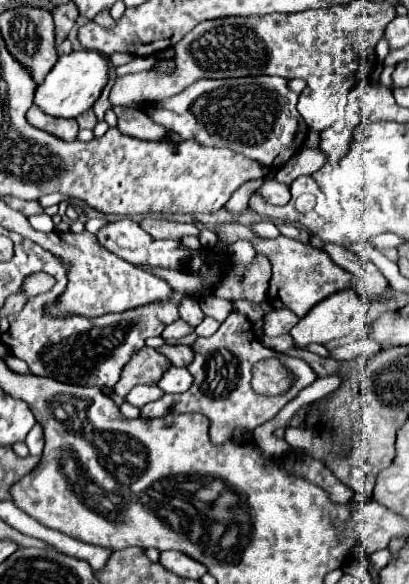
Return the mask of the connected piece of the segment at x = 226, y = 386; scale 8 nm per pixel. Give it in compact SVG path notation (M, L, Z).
M232 310L228 314L228 318L220 324L220 328L208 336L208 338L196 338L196 342L192 344L196 358L192 360L192 364L188 366L190 374L194 376L194 384L190 386L190 390L182 392L182 394L166 394L156 402L150 402L142 408L142 416L144 418L158 418L158 416L166 416L166 414L182 414L182 412L200 412L210 420L210 442L212 444L224 444L226 440L232 438L232 432L238 428L244 430L254 430L258 424L274 418L278 414L278 410L290 402L302 388L310 386L316 380L316 374L312 372L312 368L298 358L290 358L288 364L288 372L292 374L292 384L288 388L288 396L262 396L256 394L252 390L252 366L258 360L270 358L270 356L278 356L278 352L266 348L254 334L252 330L252 322Z

